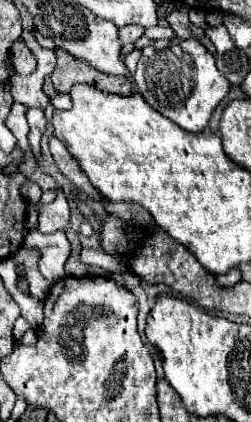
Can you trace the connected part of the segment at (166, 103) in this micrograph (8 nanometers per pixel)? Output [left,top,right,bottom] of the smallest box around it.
[133,38,231,132]

